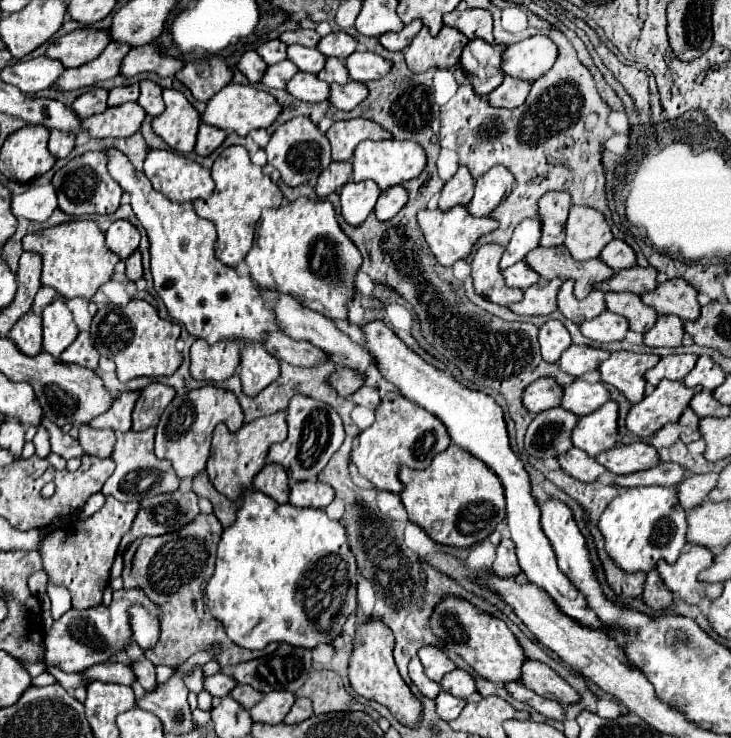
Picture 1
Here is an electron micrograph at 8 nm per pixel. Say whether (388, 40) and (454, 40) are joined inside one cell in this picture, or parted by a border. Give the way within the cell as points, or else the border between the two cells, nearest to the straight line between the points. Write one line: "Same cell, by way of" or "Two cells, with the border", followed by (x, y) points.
Two cells, with the border (404, 51), (408, 49), (408, 47), (411, 45), (411, 42), (413, 41), (413, 38), (419, 33), (419, 30), (421, 30), (421, 28), (424, 25)

